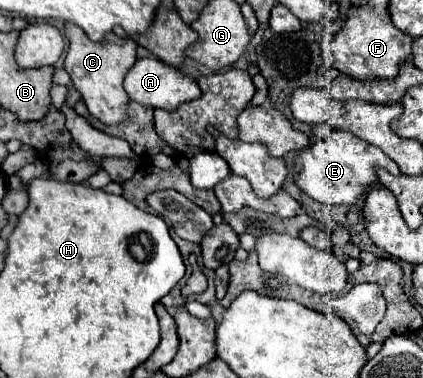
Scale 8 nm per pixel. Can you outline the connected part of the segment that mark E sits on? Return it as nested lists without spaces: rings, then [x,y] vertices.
[[[315,124],[313,144],[293,156],[295,184],[313,200],[323,204],[355,204],[367,188],[377,182],[377,166],[389,170],[391,174],[399,174],[399,168],[377,146],[363,142],[345,130],[335,130],[329,124]]]

